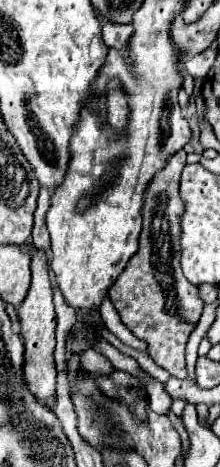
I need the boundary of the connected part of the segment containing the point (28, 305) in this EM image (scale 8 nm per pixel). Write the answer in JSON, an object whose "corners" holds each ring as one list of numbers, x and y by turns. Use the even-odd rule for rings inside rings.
{"corners":[[44,249,32,251,32,285,18,309,20,317,20,337,24,339,24,365,22,375,28,383,30,393,34,399,44,405,46,409,54,409,56,405,56,367,54,367,54,329,56,329,56,313,54,313,54,301,52,301,52,281,50,281,50,269,48,269,48,253]]}

